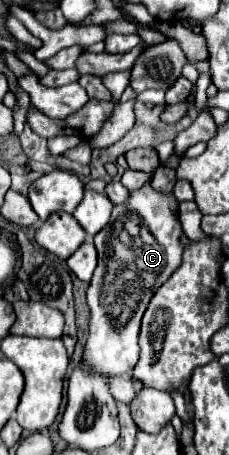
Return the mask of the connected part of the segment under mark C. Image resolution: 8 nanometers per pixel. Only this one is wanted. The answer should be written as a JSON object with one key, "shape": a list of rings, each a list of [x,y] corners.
{"shape":[[[150,184],[130,192],[128,202],[114,206],[110,222],[94,236],[94,244],[98,250],[98,266],[94,270],[92,282],[86,292],[90,306],[90,332],[82,356],[82,370],[106,378],[118,374],[130,374],[134,370],[140,356],[138,336],[140,336],[142,316],[156,290],[172,276],[172,272],[182,262],[184,248],[178,242],[180,234],[182,234],[182,226],[178,220],[178,200],[154,192]]]}

